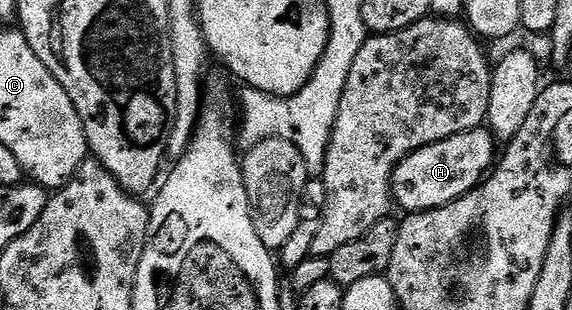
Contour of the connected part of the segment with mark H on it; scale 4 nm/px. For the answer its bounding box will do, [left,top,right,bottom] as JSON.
[392,126,498,214]

